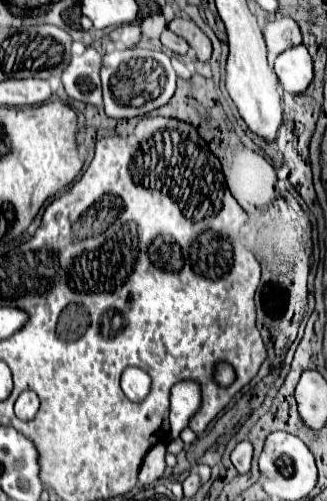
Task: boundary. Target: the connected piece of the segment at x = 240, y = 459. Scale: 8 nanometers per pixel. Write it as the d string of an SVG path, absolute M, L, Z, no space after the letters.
M244 440L232 452L232 464L236 466L238 474L250 472L250 460L252 460L252 444L248 440Z

